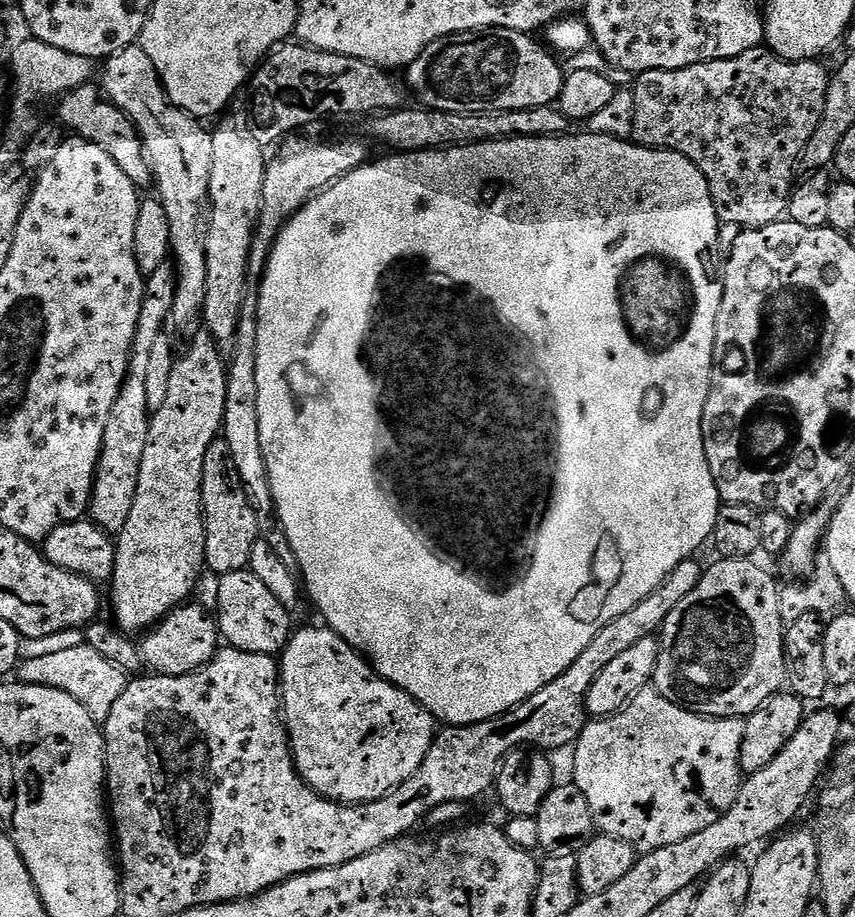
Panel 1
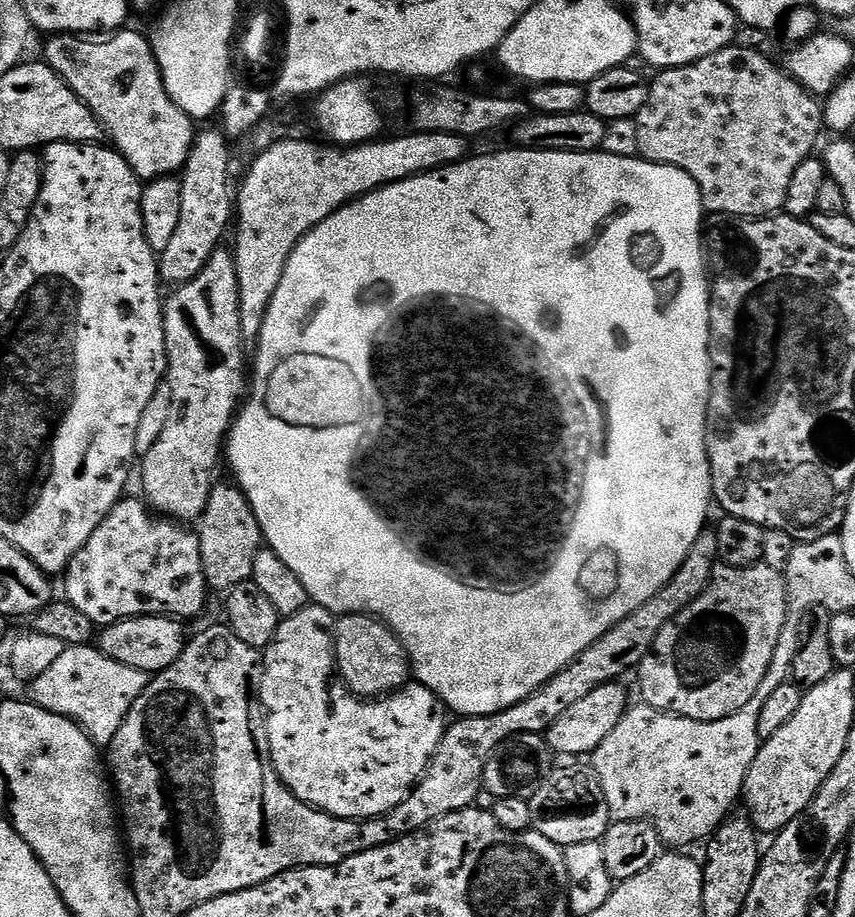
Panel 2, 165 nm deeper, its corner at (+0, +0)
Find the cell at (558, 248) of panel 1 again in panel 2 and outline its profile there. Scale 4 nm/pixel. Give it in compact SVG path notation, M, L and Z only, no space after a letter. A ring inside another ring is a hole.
M513 147L511 151L492 152L489 156L472 154L457 164L387 184L369 196L345 204L300 239L286 266L286 274L282 274L282 282L278 282L266 322L262 322L260 338L255 345L256 369L250 372L250 391L226 437L226 460L228 456L228 464L236 475L235 483L244 491L258 518L263 543L273 548L278 558L282 558L282 562L302 578L302 586L306 586L309 597L327 612L367 613L385 622L408 652L415 683L430 689L449 713L457 712L455 715L460 718L489 716L522 702L547 680L557 676L567 664L577 660L593 642L602 638L602 634L654 598L654 594L674 578L686 554L690 554L690 546L694 546L698 534L705 531L708 507L714 504L712 471L708 461L708 396L712 392L712 358L708 339L710 276L704 273L706 248L702 243L706 213L694 178L669 164L655 164L634 156L618 158L603 150L539 152L533 148Z

